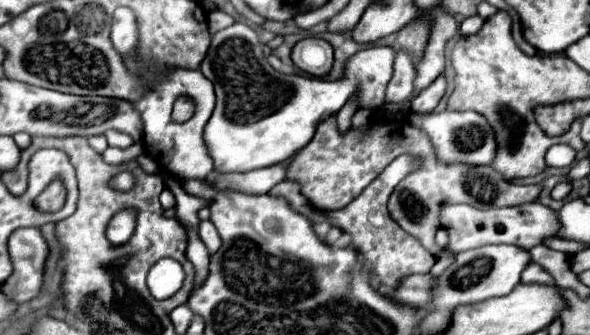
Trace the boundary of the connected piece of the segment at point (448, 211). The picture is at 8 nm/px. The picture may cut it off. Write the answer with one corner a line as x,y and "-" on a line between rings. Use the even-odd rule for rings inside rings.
531,201
517,207
503,207
503,209
475,209
471,205
447,205
443,207
441,225
449,233
449,249
455,253
475,249
481,245
491,243
505,243
515,245
521,249
533,249
537,245
543,245
545,239
557,237
559,233
559,213
551,207

